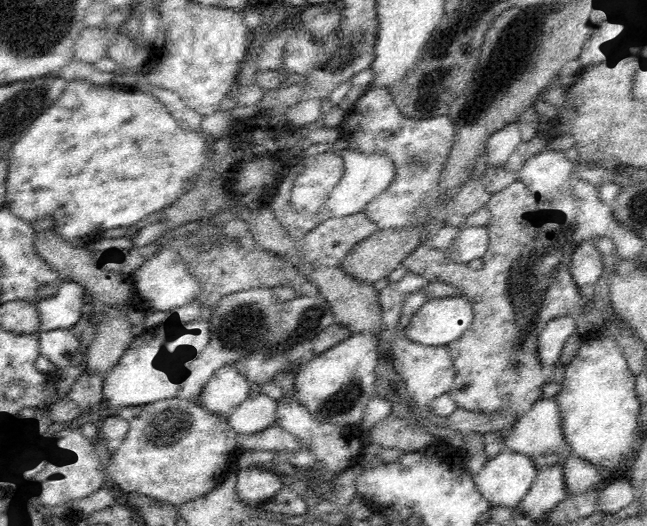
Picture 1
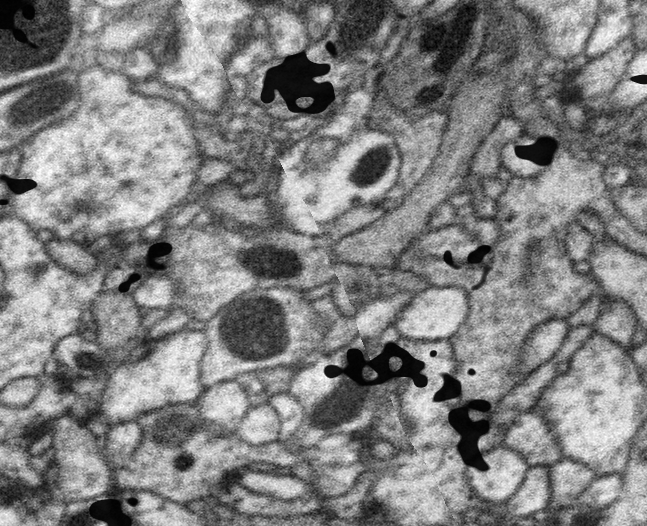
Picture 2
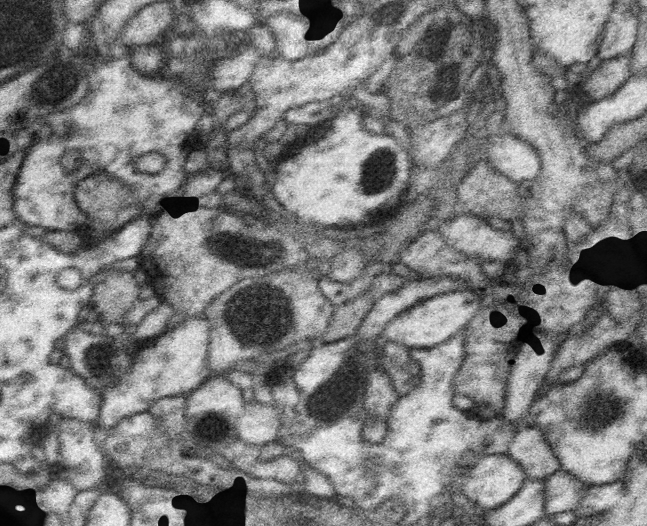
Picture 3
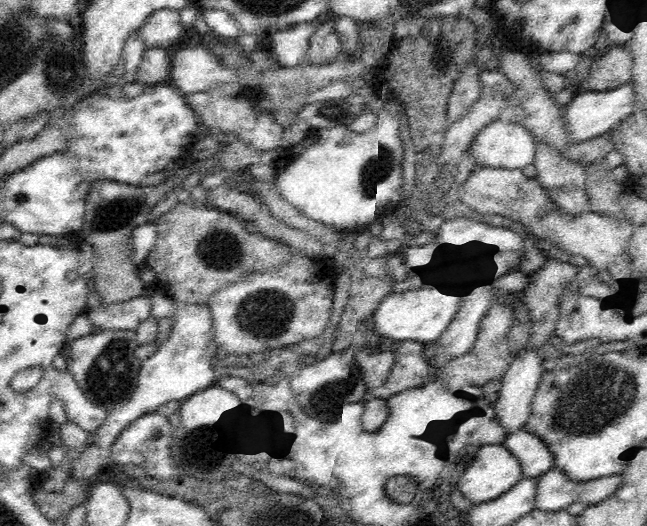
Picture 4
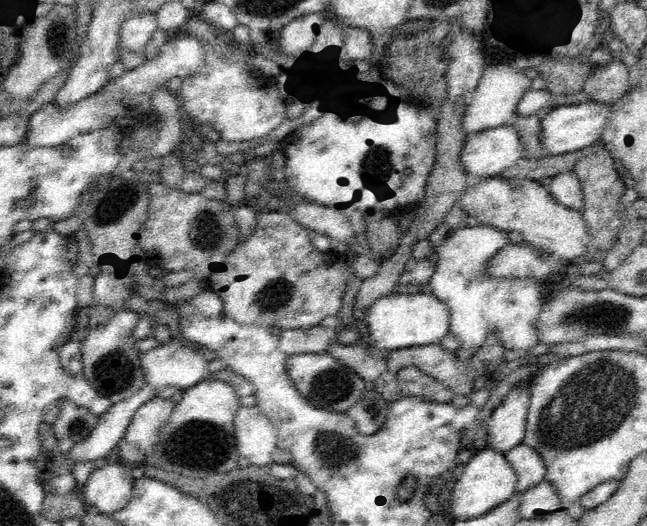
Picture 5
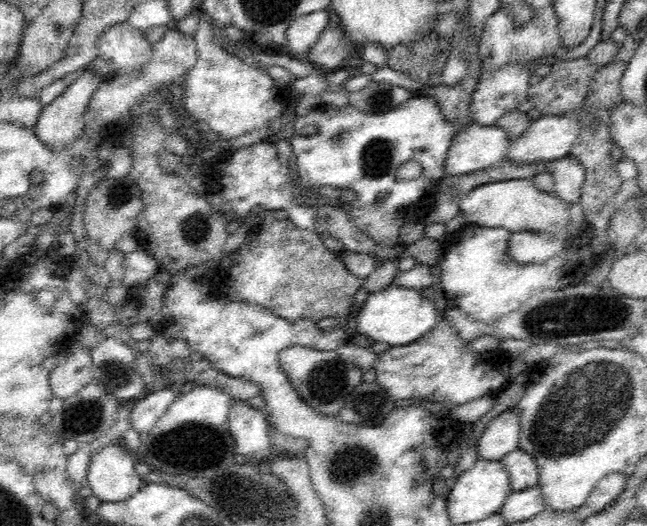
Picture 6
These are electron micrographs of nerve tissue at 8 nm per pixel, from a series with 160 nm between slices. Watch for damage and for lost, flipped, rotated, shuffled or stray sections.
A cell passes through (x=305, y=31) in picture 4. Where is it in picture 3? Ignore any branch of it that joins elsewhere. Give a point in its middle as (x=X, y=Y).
(x=291, y=33)

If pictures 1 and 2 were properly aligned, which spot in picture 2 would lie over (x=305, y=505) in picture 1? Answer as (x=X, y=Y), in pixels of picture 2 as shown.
(x=309, y=512)

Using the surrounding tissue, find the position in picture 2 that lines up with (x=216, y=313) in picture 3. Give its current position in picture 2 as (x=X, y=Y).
(x=220, y=320)

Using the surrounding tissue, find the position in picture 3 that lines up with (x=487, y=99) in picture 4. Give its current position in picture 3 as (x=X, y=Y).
(x=486, y=106)

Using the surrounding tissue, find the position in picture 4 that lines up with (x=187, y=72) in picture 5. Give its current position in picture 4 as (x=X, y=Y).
(x=186, y=79)

